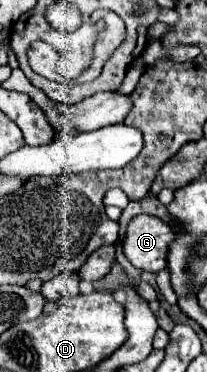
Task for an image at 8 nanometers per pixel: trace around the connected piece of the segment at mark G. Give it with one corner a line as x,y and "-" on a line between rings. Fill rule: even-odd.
136,215
128,223
124,255
134,267
158,273
168,267
168,249
174,239
174,229
160,217

